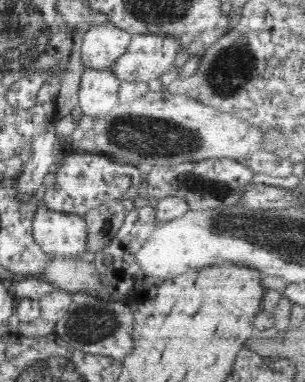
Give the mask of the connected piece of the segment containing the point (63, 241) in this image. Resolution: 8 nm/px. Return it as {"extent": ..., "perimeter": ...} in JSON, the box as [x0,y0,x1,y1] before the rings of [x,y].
{"extent":[32,195,87,258],"perimeter":[[[40,195],[36,198],[36,206],[35,206],[35,212],[34,216],[32,217],[32,237],[34,243],[38,246],[39,249],[41,249],[45,254],[53,254],[55,256],[62,256],[63,258],[75,258],[78,257],[80,253],[83,253],[86,249],[86,235],[87,235],[87,230],[86,230],[86,223],[83,218],[83,216],[77,215],[77,214],[71,214],[71,213],[61,213],[61,212],[56,212],[53,210],[50,210],[49,208],[45,207],[45,204],[37,202],[37,199],[41,196]]]}

